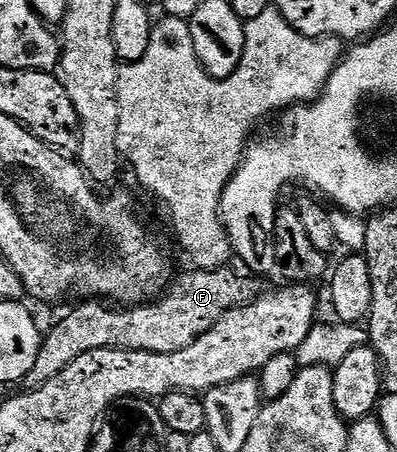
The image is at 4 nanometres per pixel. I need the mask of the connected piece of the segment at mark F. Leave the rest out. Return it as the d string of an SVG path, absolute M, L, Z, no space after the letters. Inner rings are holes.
M230 266L194 268L189 271L182 272L179 276L177 273L165 293L149 304L117 308L94 298L79 303L82 304L79 308L72 309L50 333L45 333L34 372L59 372L66 364L80 358L80 354L88 354L88 350L101 348L152 354L172 354L176 350L184 350L205 332L212 330L212 326L225 312L250 304L268 288L268 284L254 276L237 276Z

